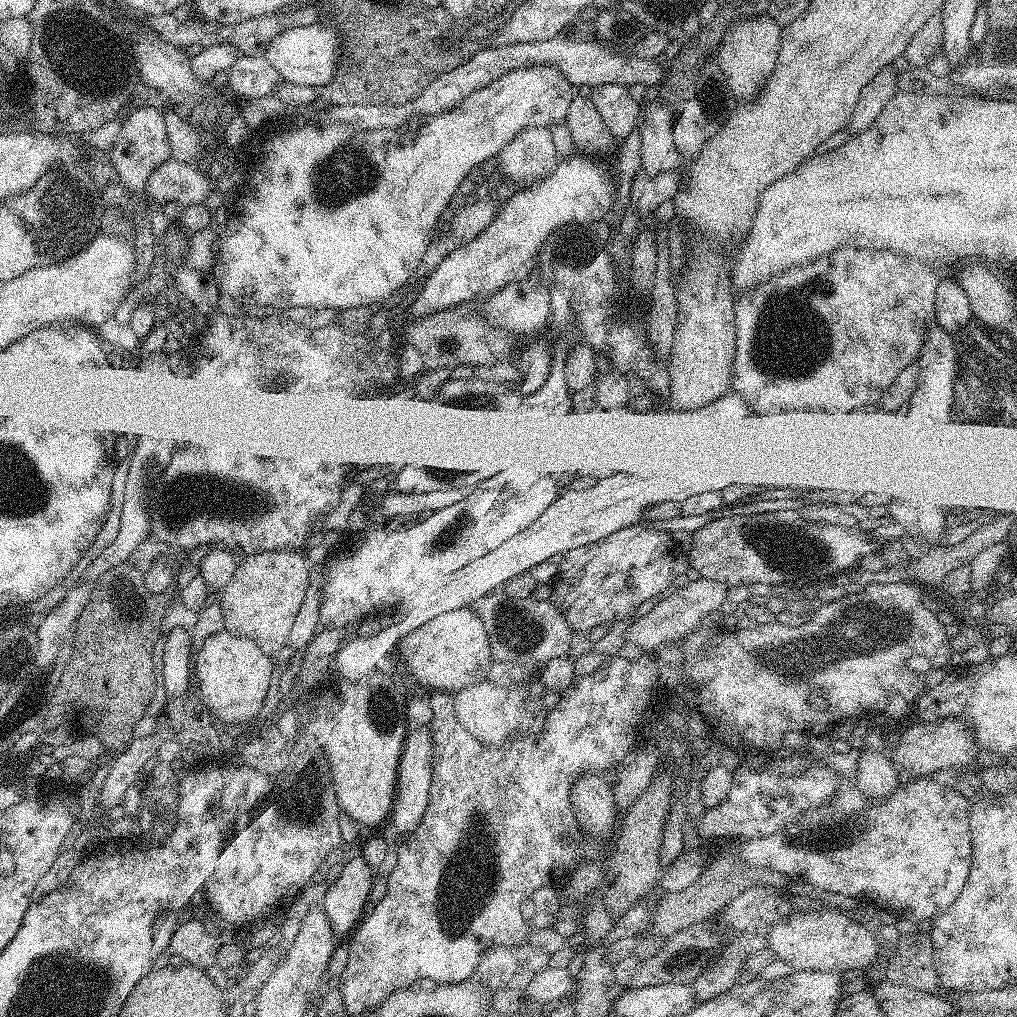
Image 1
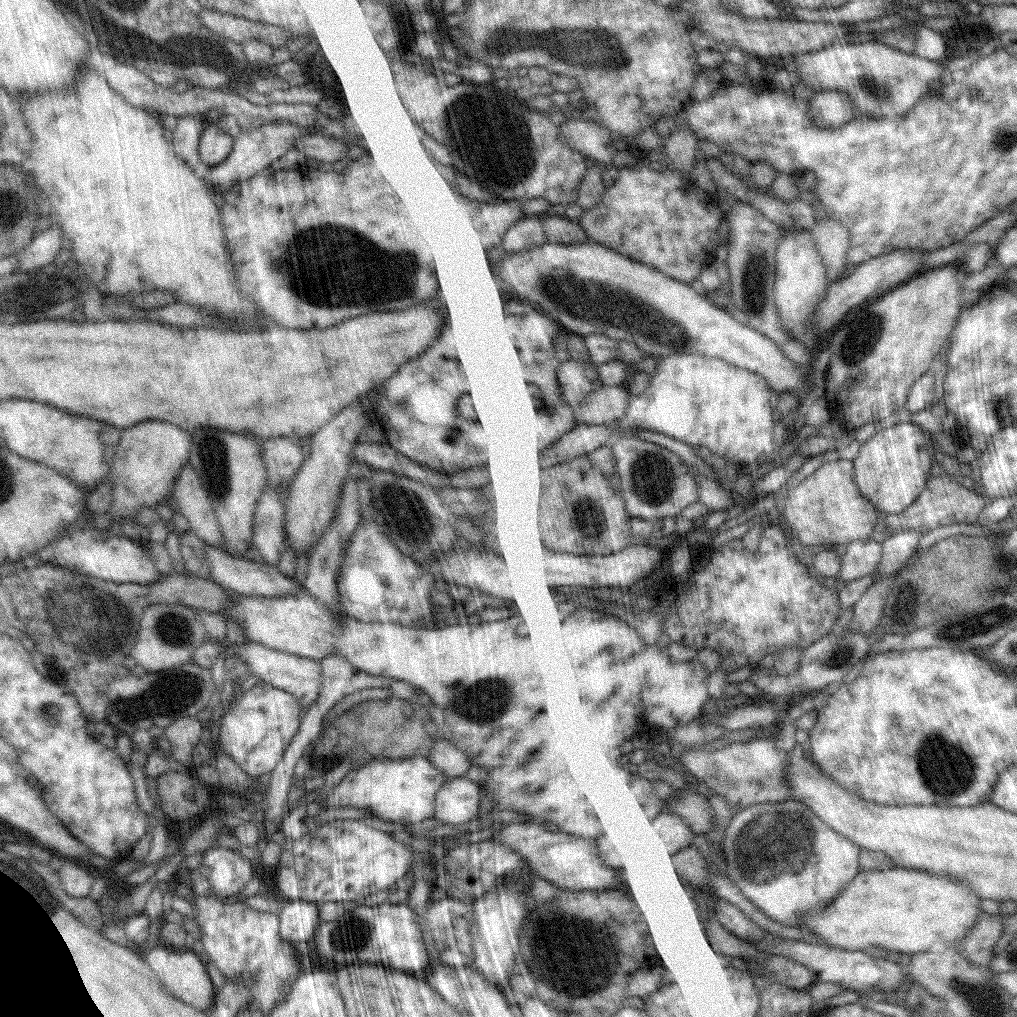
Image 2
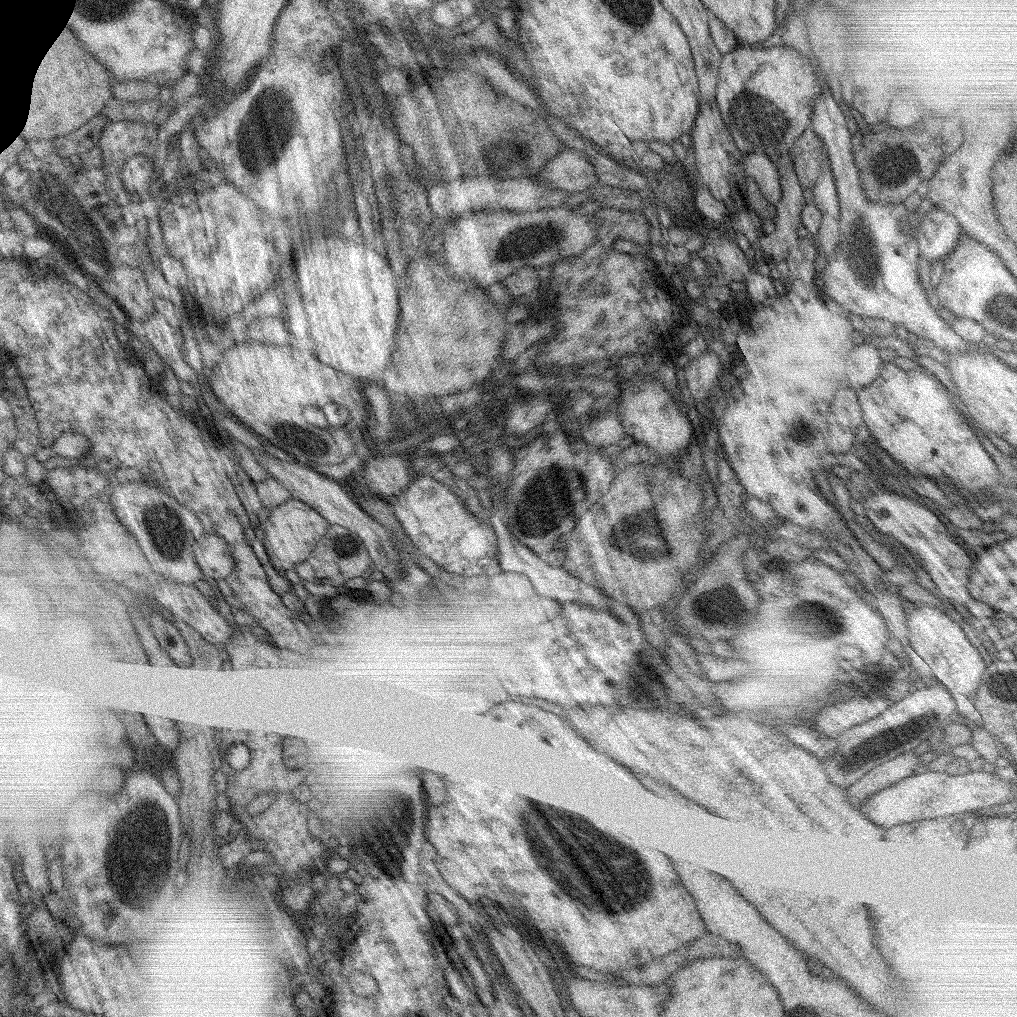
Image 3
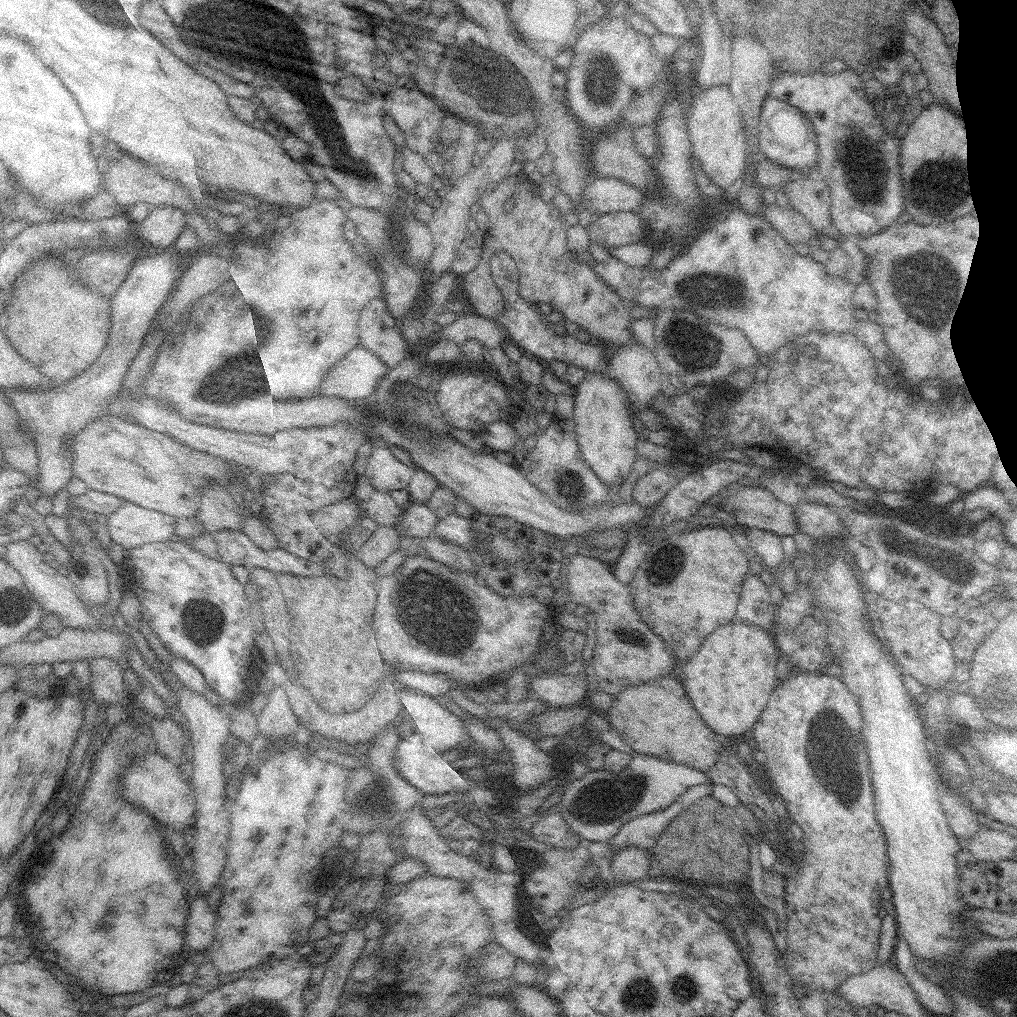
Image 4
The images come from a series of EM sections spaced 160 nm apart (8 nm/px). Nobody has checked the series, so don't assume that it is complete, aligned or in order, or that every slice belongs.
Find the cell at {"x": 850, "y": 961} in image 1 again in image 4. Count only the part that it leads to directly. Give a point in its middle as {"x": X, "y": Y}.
{"x": 715, "y": 128}

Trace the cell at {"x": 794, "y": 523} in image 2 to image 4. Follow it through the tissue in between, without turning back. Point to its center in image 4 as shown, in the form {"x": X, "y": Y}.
{"x": 661, "y": 719}

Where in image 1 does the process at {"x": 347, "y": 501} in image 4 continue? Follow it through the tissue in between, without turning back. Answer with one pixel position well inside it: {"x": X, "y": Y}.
{"x": 613, "y": 392}

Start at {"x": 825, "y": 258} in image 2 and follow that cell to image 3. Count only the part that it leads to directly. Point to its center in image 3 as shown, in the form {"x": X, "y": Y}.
{"x": 271, "y": 493}

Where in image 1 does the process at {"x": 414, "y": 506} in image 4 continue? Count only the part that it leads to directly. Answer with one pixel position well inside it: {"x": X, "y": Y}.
{"x": 580, "y": 361}

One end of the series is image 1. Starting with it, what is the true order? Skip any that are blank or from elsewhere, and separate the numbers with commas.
1, 2, 3, 4

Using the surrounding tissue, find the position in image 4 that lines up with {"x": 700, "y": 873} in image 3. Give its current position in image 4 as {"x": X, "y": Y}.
{"x": 158, "y": 421}

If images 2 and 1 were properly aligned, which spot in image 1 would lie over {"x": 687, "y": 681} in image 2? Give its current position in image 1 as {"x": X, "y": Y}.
{"x": 241, "y": 288}

